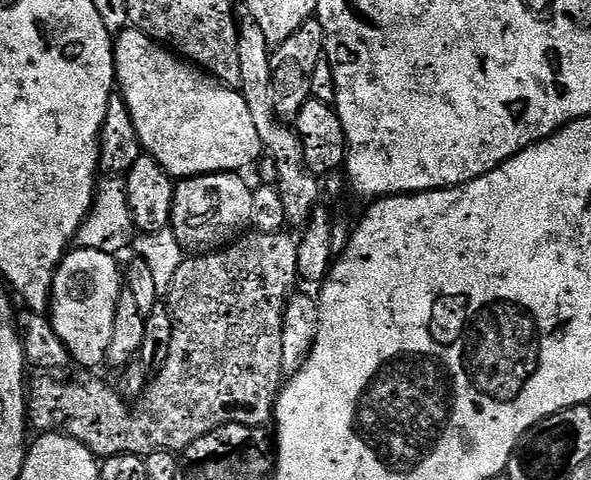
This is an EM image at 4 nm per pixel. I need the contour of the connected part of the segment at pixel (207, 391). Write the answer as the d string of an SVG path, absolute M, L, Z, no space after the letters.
M250 232L221 250L183 257L168 293L172 322L168 358L149 379L136 408L125 402L113 385L105 386L98 378L60 378L64 376L42 372L37 375L39 378L31 377L28 382L26 421L29 429L75 438L99 459L105 460L121 454L145 456L161 450L181 452L200 440L200 436L233 422L265 427L274 417L274 403L284 385L282 325L286 301L295 289L294 282L299 281L299 243L288 235L286 232Z

